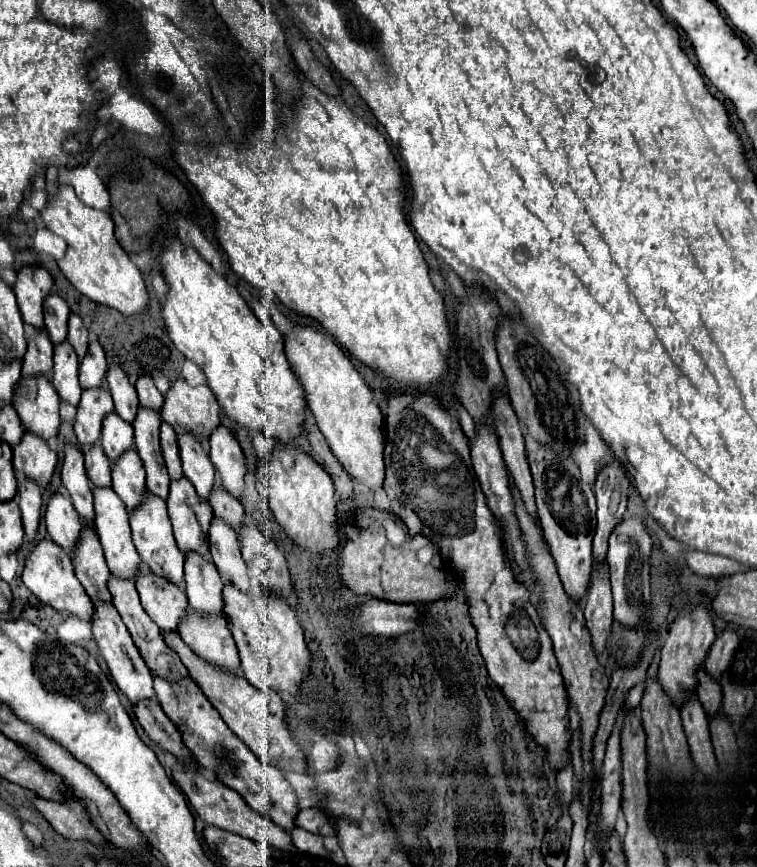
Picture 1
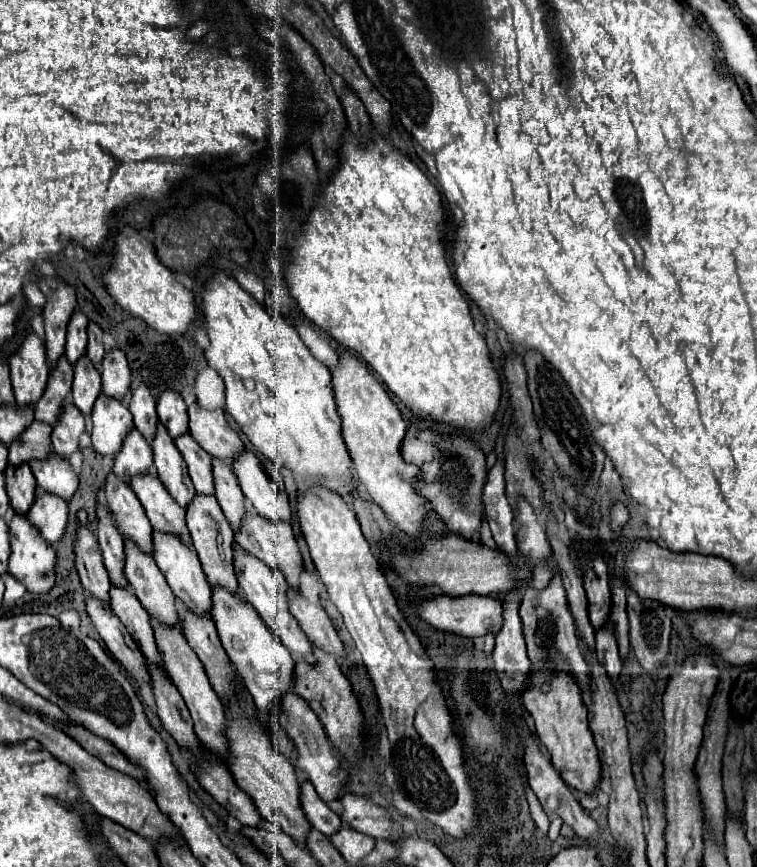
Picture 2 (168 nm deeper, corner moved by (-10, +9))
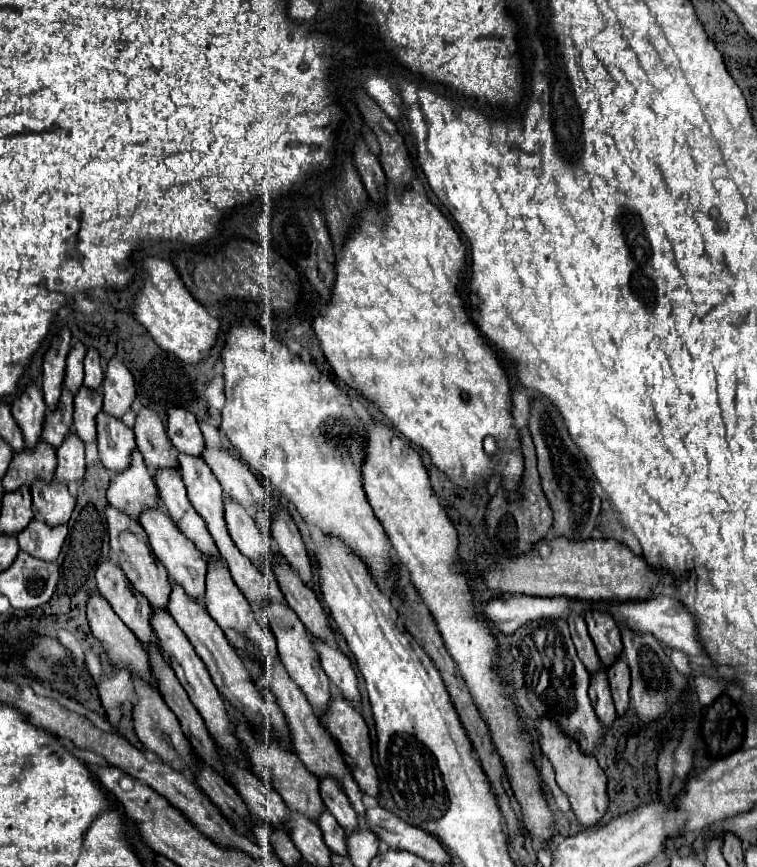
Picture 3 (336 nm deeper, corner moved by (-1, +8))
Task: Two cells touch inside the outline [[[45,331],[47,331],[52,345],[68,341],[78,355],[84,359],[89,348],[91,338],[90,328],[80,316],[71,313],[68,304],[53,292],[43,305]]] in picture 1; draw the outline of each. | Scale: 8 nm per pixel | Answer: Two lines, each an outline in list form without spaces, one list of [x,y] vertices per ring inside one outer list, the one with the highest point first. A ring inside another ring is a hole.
[[[53,292],[43,305],[45,331],[52,345],[67,341],[68,322],[71,315],[68,304]]]
[[[71,313],[68,322],[67,341],[73,346],[78,359],[84,359],[84,355],[89,348],[90,338],[91,334],[88,324],[82,321],[79,315]]]

